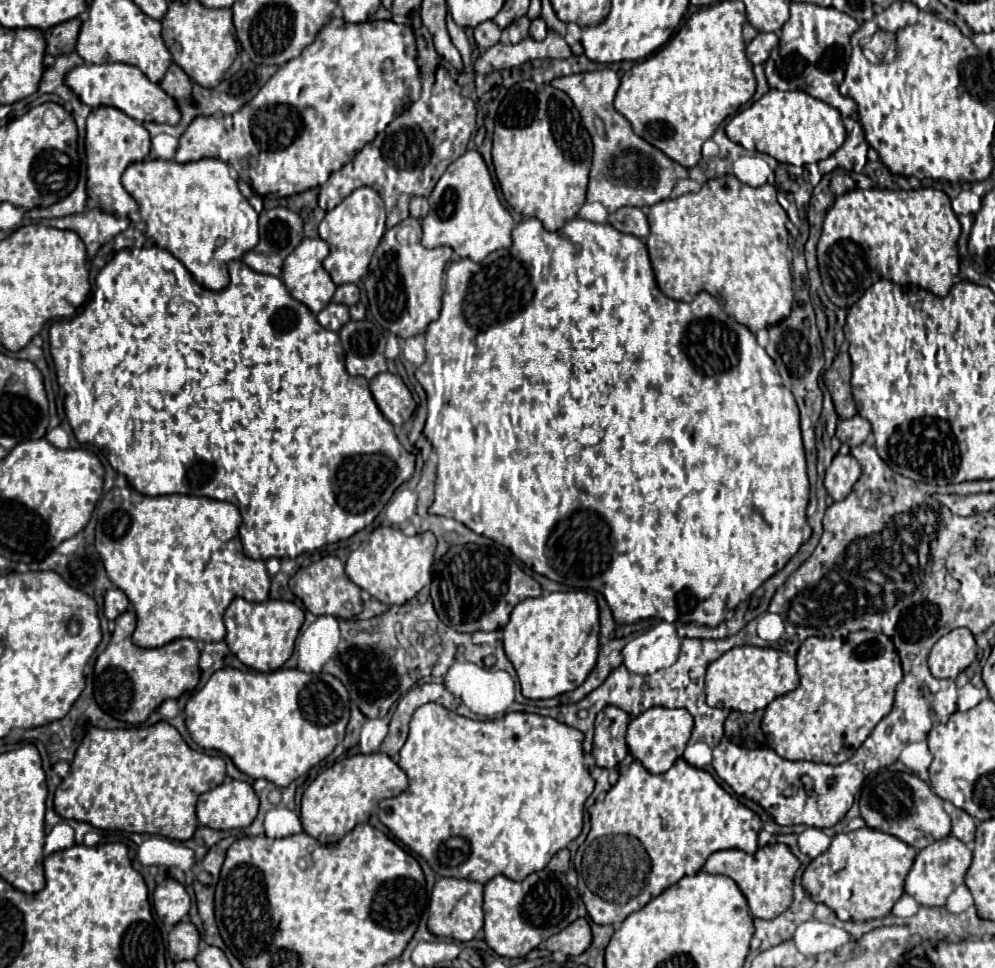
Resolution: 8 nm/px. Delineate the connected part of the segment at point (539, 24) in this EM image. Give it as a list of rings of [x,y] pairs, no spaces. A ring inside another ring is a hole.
[[[539,16],[535,20],[531,20],[531,30],[529,34],[535,38],[535,40],[543,40],[545,34],[547,34],[547,26],[545,26],[545,20]]]

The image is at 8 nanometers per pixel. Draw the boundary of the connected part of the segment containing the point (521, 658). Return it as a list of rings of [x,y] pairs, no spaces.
[[[575,590],[575,592],[551,592],[551,594],[541,594],[537,598],[523,600],[521,604],[515,606],[509,624],[503,628],[503,646],[507,658],[515,666],[521,692],[525,698],[541,700],[541,698],[553,698],[575,690],[585,682],[585,678],[589,676],[589,672],[597,662],[597,652],[599,652],[597,598],[591,592]]]

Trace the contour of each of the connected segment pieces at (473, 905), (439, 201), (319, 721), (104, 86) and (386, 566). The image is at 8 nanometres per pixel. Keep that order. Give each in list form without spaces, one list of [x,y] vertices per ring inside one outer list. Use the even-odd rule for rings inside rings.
[[[441,878],[437,880],[429,902],[429,930],[435,936],[455,938],[459,942],[473,940],[483,928],[483,886],[465,878]]]
[[[467,150],[443,172],[429,196],[429,214],[423,224],[423,246],[451,246],[457,256],[481,262],[487,254],[511,246],[513,218],[501,204],[493,178],[477,150]]]
[[[223,668],[185,704],[191,738],[207,750],[227,754],[251,778],[265,778],[281,788],[307,774],[339,744],[339,730],[349,722],[349,692],[331,674],[307,674],[297,668],[243,672]]]
[[[107,62],[77,66],[67,74],[67,86],[89,106],[115,106],[139,122],[165,122],[175,126],[181,120],[177,102],[167,96],[159,84],[149,82],[149,78],[137,66],[131,64]]]
[[[375,528],[371,536],[351,552],[345,572],[347,576],[365,592],[369,592],[379,602],[391,604],[405,604],[411,600],[423,586],[431,584],[431,564],[435,554],[437,540],[433,532],[423,532],[415,536],[405,536],[397,528]]]

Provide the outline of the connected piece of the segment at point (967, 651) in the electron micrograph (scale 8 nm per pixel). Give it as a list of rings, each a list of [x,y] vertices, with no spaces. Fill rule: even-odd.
[[[955,628],[935,642],[929,668],[935,678],[957,678],[977,656],[977,644],[969,628]]]

